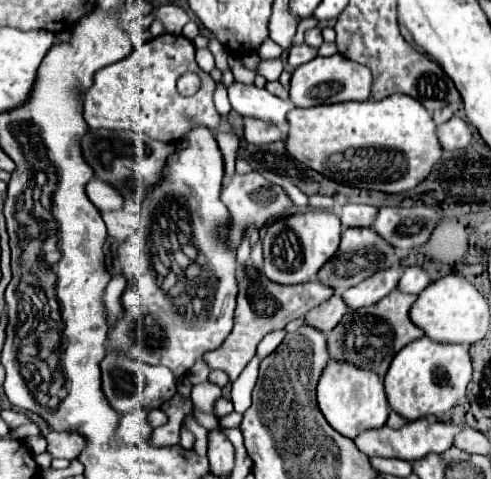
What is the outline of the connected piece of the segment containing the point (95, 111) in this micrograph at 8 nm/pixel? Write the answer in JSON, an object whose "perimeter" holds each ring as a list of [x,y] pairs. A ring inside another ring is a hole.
{"perimeter":[[[162,34],[134,48],[130,56],[102,68],[94,76],[94,86],[84,98],[84,120],[92,130],[132,130],[172,144],[182,140],[196,126],[206,126],[210,130],[220,126],[220,114],[212,102],[214,90],[216,82],[210,74],[202,72],[194,60],[192,40]],[[186,72],[196,72],[200,76],[200,90],[194,96],[182,96],[176,88],[178,78]]]}

